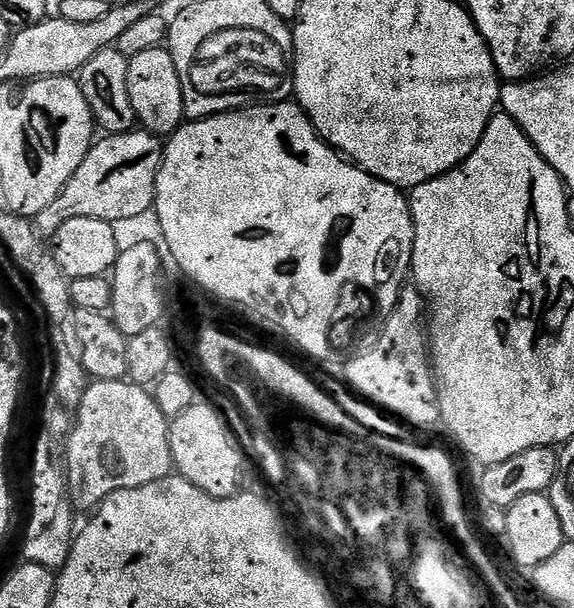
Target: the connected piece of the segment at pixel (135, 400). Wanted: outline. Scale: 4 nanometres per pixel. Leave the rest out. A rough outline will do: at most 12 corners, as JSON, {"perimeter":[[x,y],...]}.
{"perimeter":[[128,379],[89,382],[66,444],[92,509],[173,474],[169,416]]}

